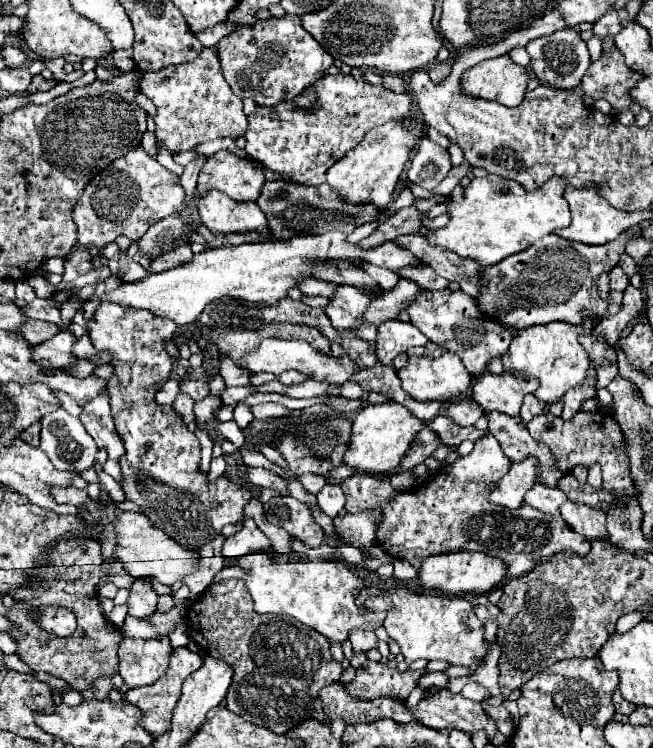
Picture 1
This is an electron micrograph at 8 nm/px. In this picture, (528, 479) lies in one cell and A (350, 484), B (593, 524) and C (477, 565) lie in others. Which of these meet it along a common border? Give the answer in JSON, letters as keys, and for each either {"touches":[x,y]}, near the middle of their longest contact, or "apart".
{"A":{"touches":[500,504]},"B":"apart","C":"apart"}

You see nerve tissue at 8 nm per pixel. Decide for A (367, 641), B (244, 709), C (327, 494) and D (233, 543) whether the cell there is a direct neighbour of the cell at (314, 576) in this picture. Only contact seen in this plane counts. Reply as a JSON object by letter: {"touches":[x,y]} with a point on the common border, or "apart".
{"A":{"touches":[358,628]},"B":{"touches":[272,613]},"C":"apart","D":{"touches":[253,552]}}

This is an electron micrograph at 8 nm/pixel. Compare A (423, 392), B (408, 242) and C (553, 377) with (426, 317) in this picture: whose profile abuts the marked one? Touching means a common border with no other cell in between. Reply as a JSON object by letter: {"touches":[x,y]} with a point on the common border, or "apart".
{"A":{"touches":[461,361]},"B":{"touches":[465,292]},"C":{"touches":[508,345]}}

